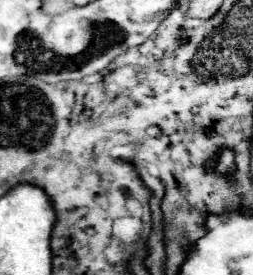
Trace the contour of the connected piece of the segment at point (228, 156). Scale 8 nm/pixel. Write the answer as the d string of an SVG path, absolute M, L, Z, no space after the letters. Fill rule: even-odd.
M222 149L218 153L216 171L220 171L220 173L232 173L234 171L234 153L230 149Z

